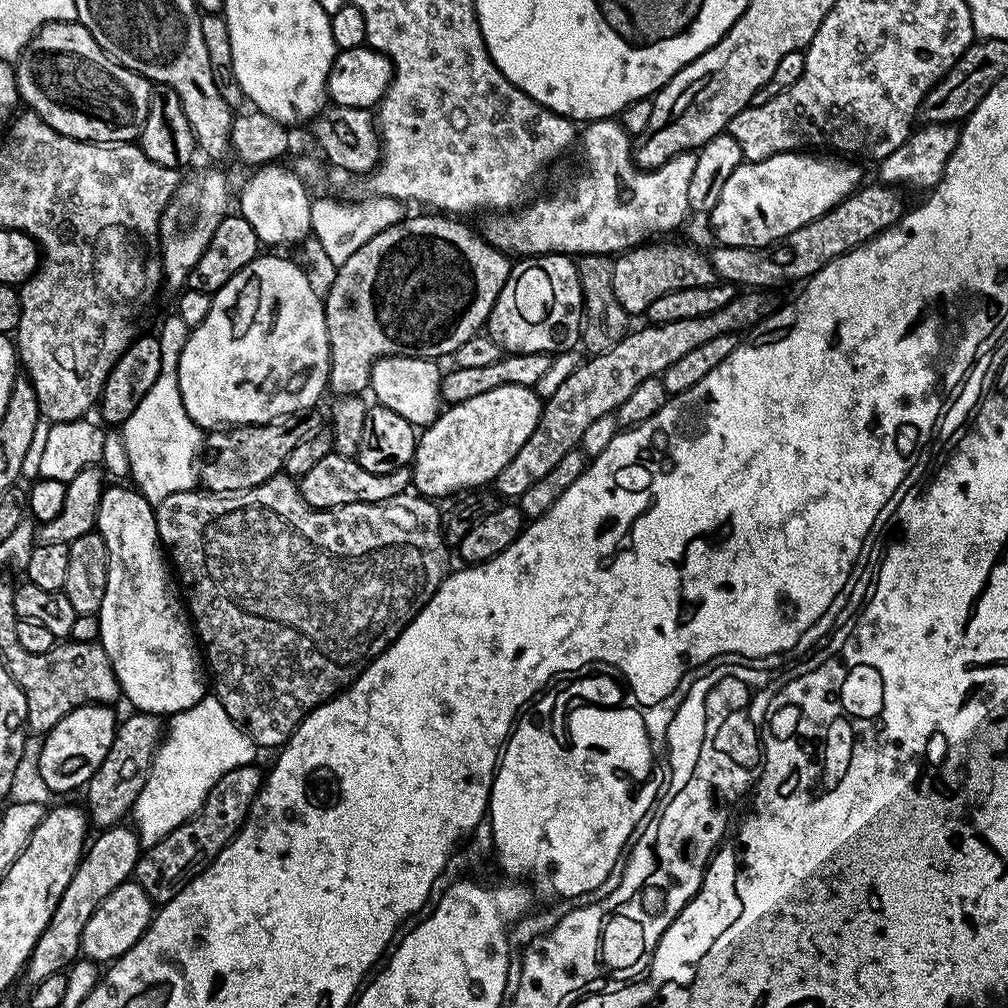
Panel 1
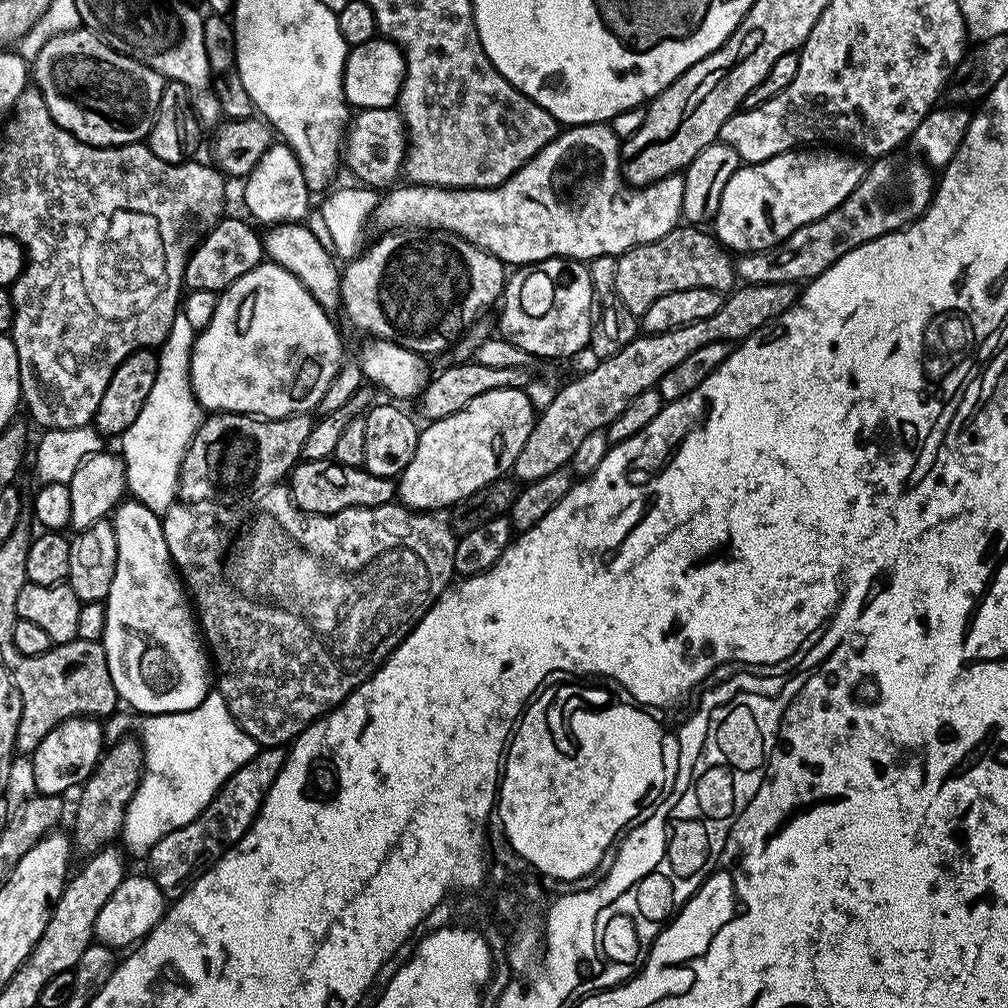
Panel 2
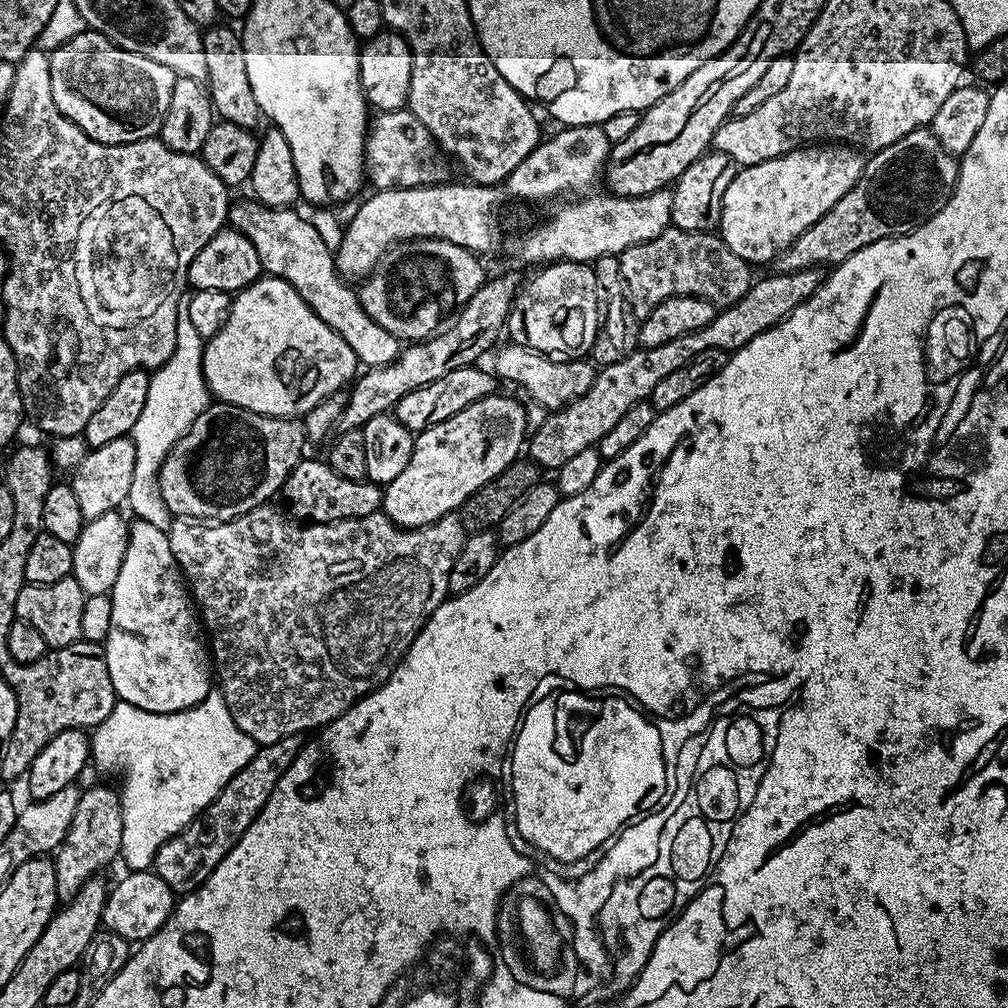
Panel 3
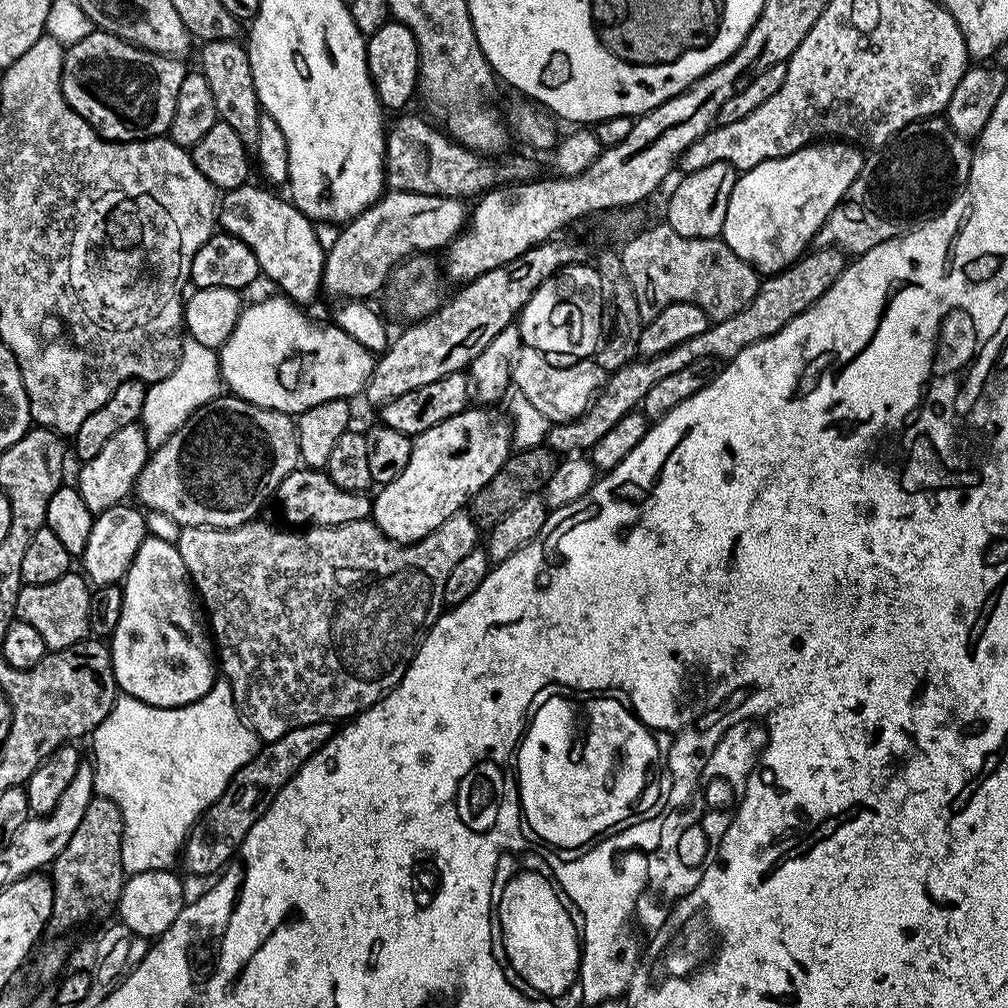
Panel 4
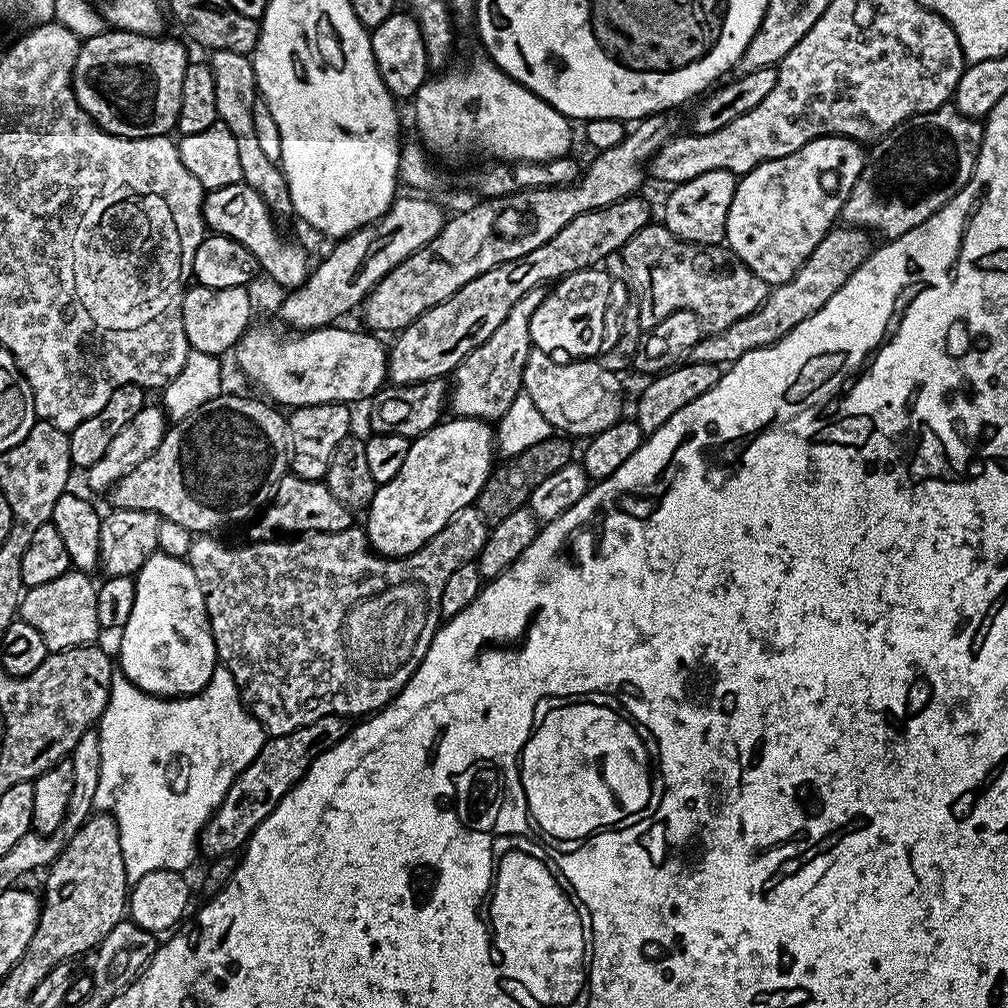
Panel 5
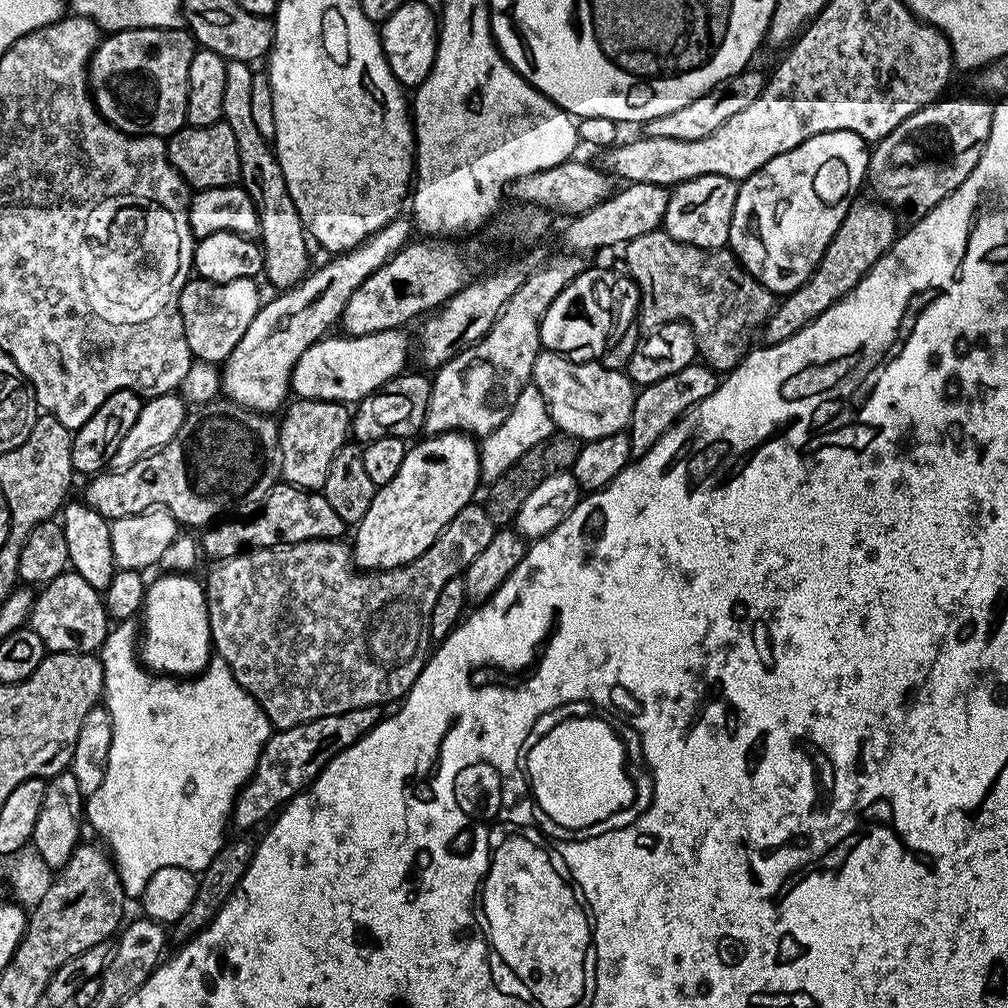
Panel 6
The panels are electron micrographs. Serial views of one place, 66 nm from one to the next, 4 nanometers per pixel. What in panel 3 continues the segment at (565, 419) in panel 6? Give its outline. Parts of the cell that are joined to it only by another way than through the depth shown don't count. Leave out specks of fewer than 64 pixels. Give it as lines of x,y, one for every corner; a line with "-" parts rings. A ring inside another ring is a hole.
505,343
505,348
495,349
496,357
493,358
490,368
501,381
509,380
520,388
525,388
532,395
531,399
547,410
555,410
569,404
575,396
580,396
592,385
592,379
596,377
597,369
584,358
553,358
551,355
536,352
533,348
527,348
521,344

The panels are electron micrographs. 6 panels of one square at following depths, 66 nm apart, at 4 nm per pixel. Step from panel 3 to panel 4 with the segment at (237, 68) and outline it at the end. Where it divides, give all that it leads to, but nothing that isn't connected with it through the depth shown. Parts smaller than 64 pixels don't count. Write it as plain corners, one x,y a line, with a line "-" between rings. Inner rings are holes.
239,39
206,40
199,47
198,68
204,73
206,82
210,82
210,91
214,93
214,106
219,123
229,124
245,145
255,146
258,142
258,122
262,109
254,86
254,74
250,70
247,47

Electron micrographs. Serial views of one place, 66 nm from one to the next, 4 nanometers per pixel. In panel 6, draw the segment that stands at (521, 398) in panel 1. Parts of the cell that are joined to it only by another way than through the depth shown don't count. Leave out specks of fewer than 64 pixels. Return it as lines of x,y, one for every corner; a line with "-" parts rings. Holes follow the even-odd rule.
442,432
424,439
428,440
409,447
398,474
377,487
366,518
355,525
356,544
351,550
357,569
383,570
409,564
435,542
458,510
473,503
476,483
482,480
477,441
463,432

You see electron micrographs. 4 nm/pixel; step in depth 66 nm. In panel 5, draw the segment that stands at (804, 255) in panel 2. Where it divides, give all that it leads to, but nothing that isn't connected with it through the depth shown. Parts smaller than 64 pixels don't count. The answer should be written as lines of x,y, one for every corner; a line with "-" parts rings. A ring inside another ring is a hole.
954,106
905,120
871,145
872,152
870,148
860,177
840,211
840,220
854,228
871,230
877,237
884,236
880,238
895,238
922,226
926,218
942,210
968,185
983,141
984,124
962,115

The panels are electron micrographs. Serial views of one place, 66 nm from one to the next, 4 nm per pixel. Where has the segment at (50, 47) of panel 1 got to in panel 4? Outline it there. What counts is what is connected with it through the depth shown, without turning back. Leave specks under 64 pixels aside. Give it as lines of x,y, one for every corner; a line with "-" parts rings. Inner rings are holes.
94,30
65,51
62,94
68,105
106,140
160,138
176,113
184,63
183,59
159,56
108,32

